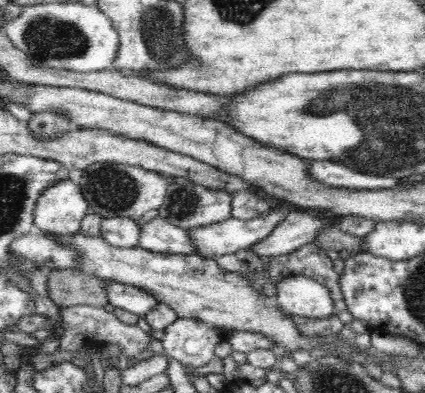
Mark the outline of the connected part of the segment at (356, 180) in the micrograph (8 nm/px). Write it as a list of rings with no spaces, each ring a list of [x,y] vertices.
[[[309,160],[309,174],[315,180],[333,187],[347,189],[387,189],[396,186],[399,180],[394,177],[377,176],[354,170],[333,160]]]

